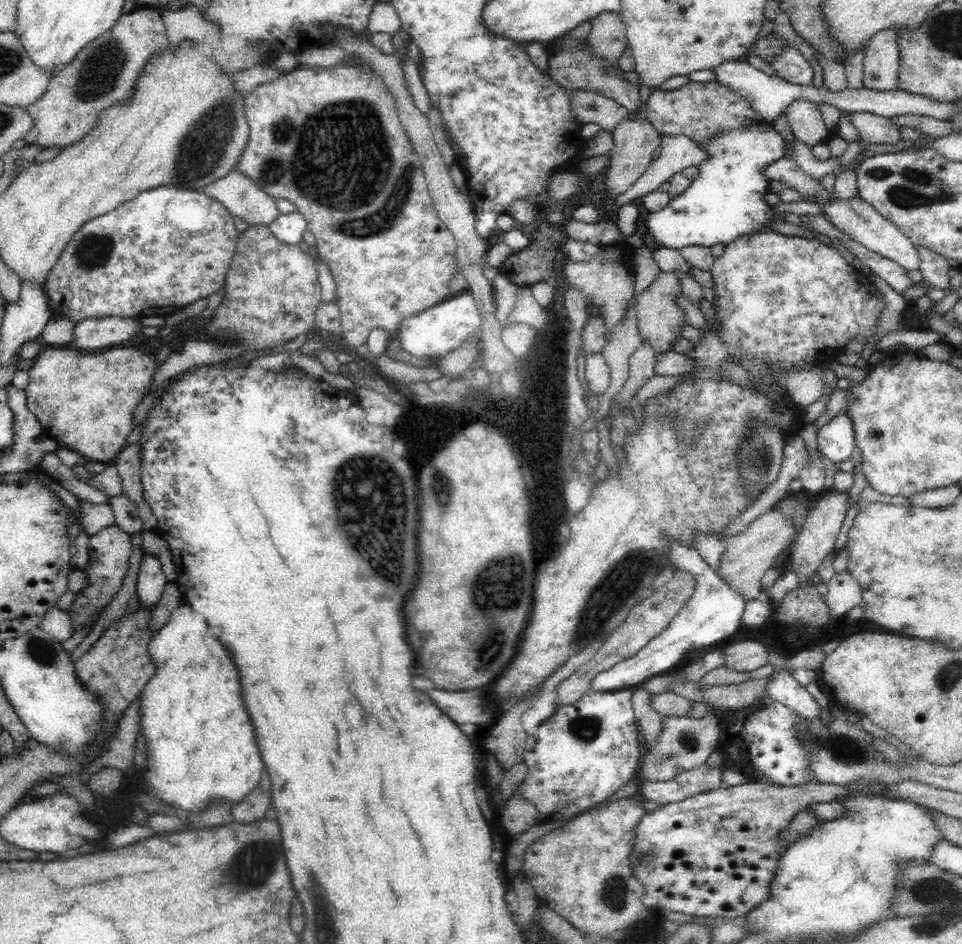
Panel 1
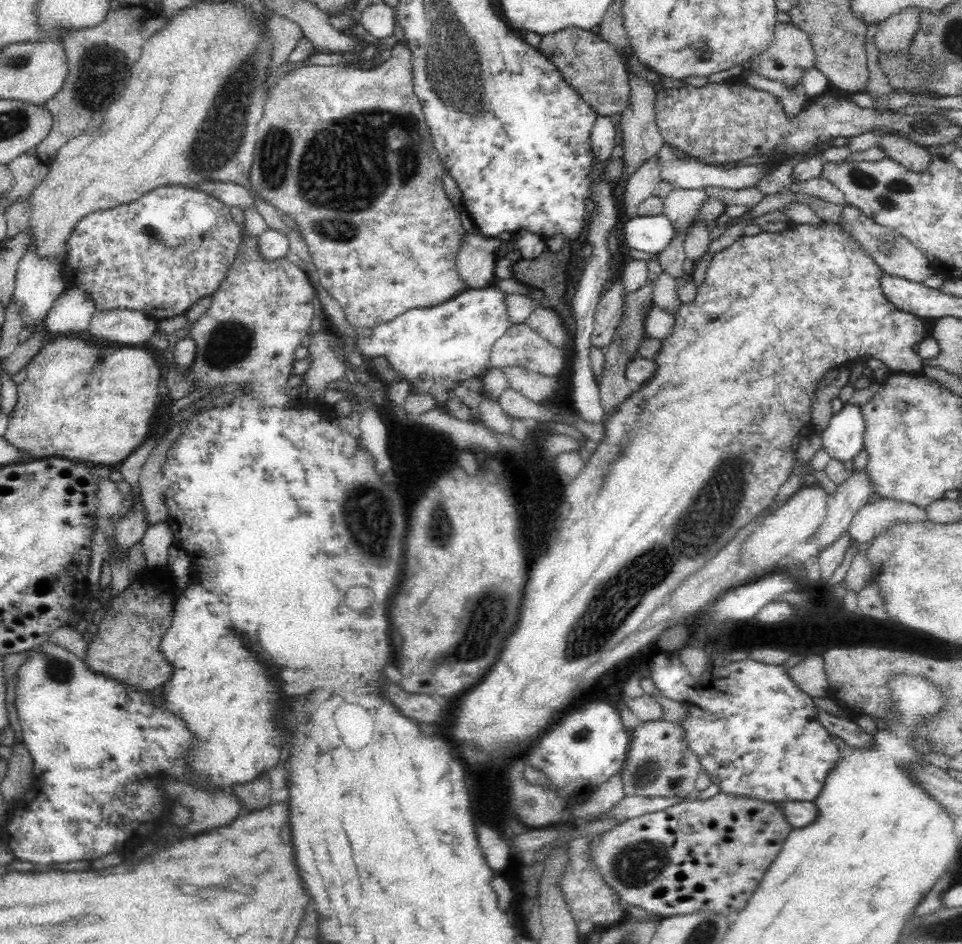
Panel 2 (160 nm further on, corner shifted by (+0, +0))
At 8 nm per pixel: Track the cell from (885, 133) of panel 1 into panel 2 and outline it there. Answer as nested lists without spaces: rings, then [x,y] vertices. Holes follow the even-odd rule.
[[[882,135],[879,144],[889,159],[905,165],[910,171],[922,173],[931,163],[932,155],[913,141],[906,141],[894,135]]]

